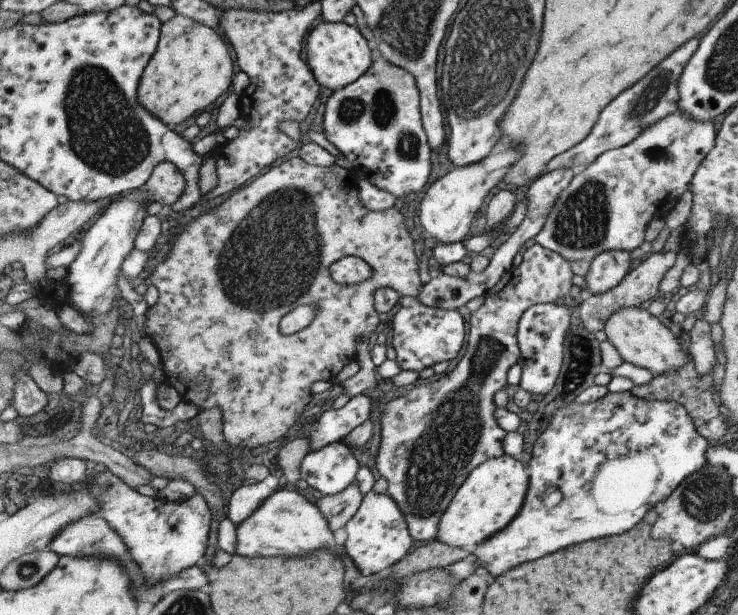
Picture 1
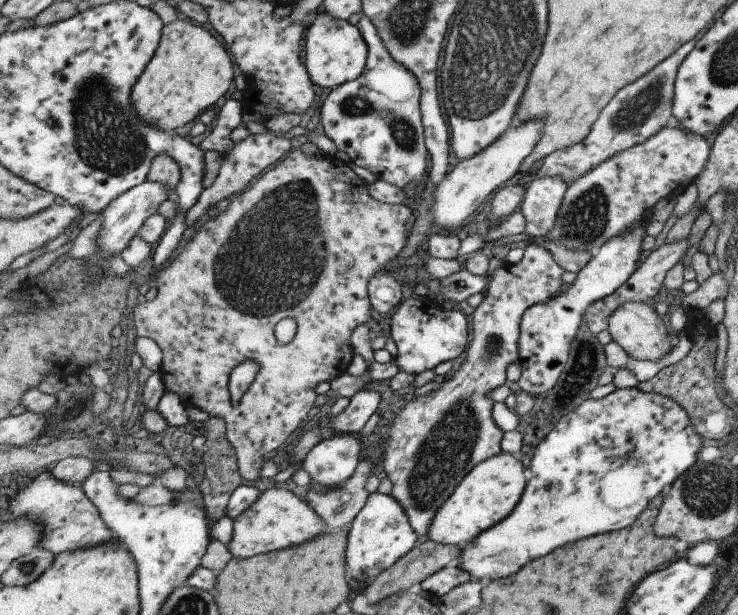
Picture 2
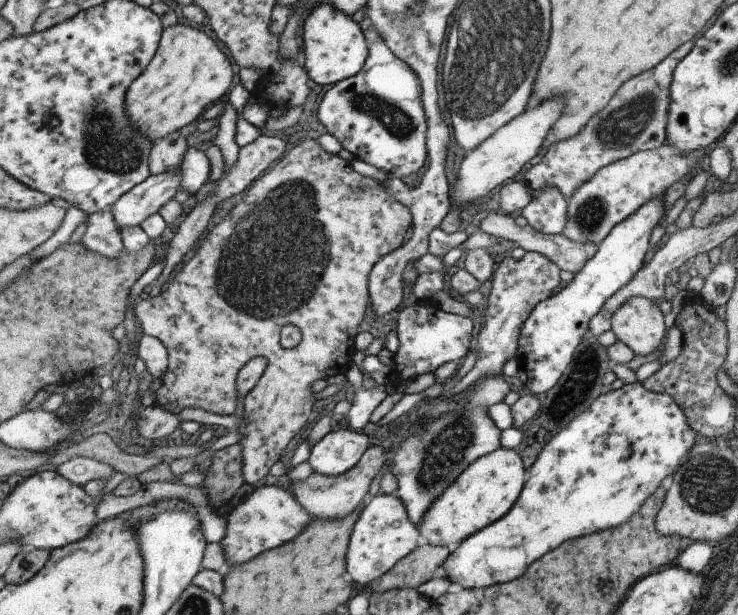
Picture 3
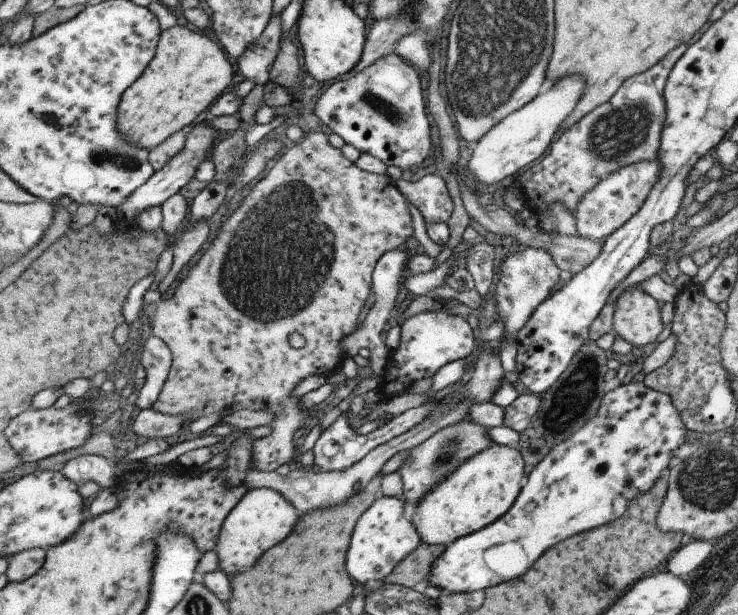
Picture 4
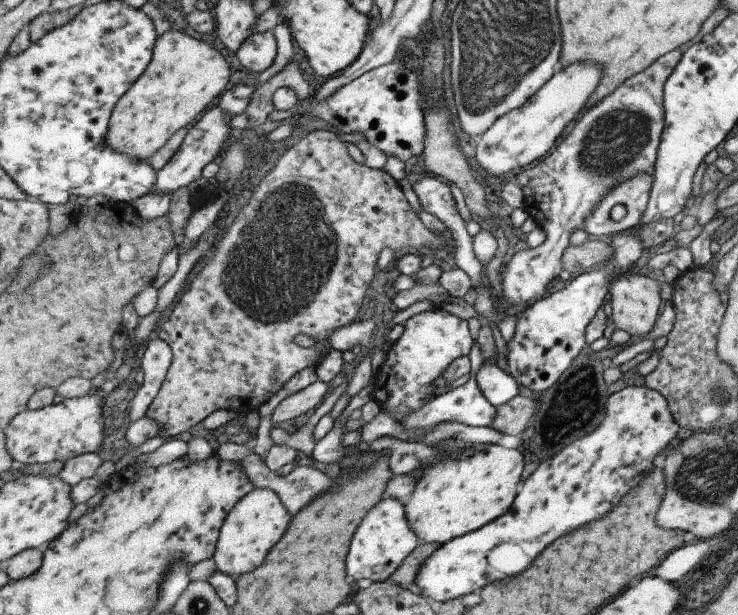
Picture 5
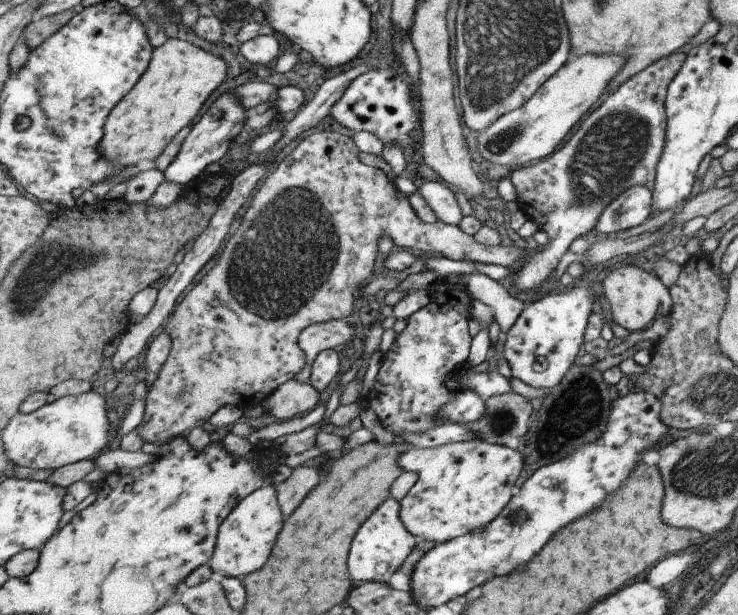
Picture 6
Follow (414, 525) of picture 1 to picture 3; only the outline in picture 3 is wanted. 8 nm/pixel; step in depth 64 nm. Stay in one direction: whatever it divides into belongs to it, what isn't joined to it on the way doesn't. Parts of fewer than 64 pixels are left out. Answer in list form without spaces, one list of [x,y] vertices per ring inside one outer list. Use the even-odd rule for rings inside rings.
[[[526,251],[518,260],[507,254],[502,257],[493,276],[492,288],[486,295],[486,302],[483,304],[487,310],[477,337],[478,360],[449,392],[439,398],[450,397],[467,390],[483,377],[503,375],[505,363],[517,356],[522,328],[531,313],[534,312],[534,308],[540,302],[559,292],[563,284],[561,269],[555,266],[547,255],[537,251]],[[459,407],[457,411],[446,415],[442,419],[434,421],[423,433],[419,433],[420,425],[413,424],[407,430],[407,436],[399,444],[394,458],[391,460],[391,472],[398,481],[398,488],[395,492],[406,504],[410,518],[415,525],[424,522],[427,510],[434,505],[452,485],[454,485],[465,473],[469,466],[479,461],[483,456],[495,453],[502,448],[501,429],[497,428],[493,419],[487,414],[487,407],[467,409]]]

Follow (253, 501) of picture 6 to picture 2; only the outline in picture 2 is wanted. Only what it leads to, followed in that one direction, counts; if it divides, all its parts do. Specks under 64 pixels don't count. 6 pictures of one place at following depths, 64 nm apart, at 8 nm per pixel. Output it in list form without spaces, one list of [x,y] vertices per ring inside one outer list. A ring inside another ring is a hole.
[[[272,487],[264,490],[259,498],[234,520],[233,536],[228,542],[228,547],[235,559],[253,558],[257,554],[267,554],[271,550],[275,552],[306,543],[325,531],[325,522],[307,501],[282,487]]]

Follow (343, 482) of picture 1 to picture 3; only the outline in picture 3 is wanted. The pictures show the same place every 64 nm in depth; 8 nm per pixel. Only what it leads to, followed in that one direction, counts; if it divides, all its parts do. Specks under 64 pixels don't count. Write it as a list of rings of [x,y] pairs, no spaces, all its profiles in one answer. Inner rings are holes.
[[[337,428],[327,432],[318,443],[311,446],[309,462],[313,470],[324,475],[340,475],[352,469],[372,446],[371,436]]]

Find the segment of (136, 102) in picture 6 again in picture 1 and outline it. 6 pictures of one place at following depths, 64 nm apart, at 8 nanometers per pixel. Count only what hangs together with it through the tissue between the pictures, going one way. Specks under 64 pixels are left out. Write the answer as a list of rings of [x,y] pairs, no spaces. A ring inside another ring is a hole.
[[[176,13],[162,24],[158,50],[139,84],[141,104],[167,126],[179,126],[221,98],[231,88],[233,74],[231,52],[215,28]]]

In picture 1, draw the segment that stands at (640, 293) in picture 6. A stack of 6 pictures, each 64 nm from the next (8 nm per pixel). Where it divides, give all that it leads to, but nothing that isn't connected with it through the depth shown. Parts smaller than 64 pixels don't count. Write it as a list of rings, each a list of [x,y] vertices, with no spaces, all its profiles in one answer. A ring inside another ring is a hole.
[[[625,307],[615,313],[604,328],[607,340],[611,341],[617,350],[623,355],[626,362],[650,370],[652,378],[663,373],[678,369],[685,365],[689,352],[681,352],[677,338],[671,334],[671,330],[643,307]]]

